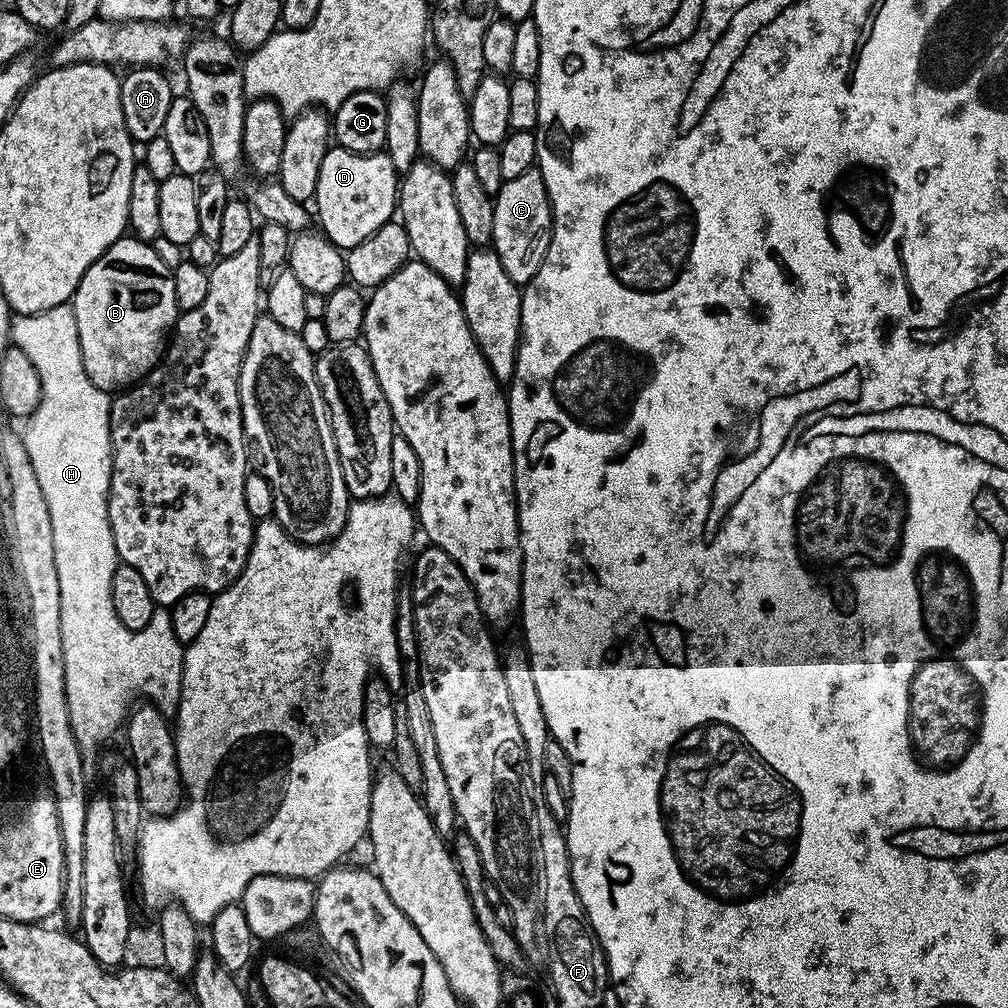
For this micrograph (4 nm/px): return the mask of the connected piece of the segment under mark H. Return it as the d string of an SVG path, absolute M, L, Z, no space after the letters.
M59 304L50 310L35 312L32 316L17 315L12 322L11 343L34 362L34 370L38 370L38 378L42 386L40 401L32 415L27 417L25 428L22 428L26 454L30 458L30 466L34 466L34 474L38 478L39 485L42 486L42 495L46 497L46 502L50 508L50 526L54 526L54 566L58 566L58 590L60 591L60 625L62 626L62 658L64 659L64 693L68 703L68 713L72 723L72 733L77 742L80 743L80 750L85 754L91 754L103 740L108 740L112 736L112 731L116 727L125 723L126 717L130 712L130 705L135 696L145 696L145 701L151 702L165 714L172 714L176 711L176 706L180 702L180 687L182 686L182 670L184 669L184 653L178 650L172 617L167 611L157 610L150 622L142 626L142 630L130 630L122 626L118 614L114 614L114 602L112 601L112 579L114 570L118 566L118 557L114 538L110 530L110 518L108 517L108 487L112 477L112 443L110 442L110 414L112 400L109 393L102 391L90 378L84 369L82 362L82 350L78 342L78 326L76 319L68 304Z

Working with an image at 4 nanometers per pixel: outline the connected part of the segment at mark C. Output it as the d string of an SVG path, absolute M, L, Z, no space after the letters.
M534 166L526 170L526 174L518 174L518 178L505 180L500 188L500 193L494 197L494 234L492 235L491 247L498 254L506 274L514 283L521 286L530 283L534 274L542 266L546 258L546 250L552 241L552 204L546 194L546 182L542 182L542 174L539 167Z

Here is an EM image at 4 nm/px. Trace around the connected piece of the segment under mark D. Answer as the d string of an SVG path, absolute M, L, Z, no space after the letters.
M339 146L329 147L326 158L322 158L322 170L318 170L318 190L314 197L314 216L320 219L319 231L327 236L330 243L341 250L358 246L374 230L389 223L398 208L398 173L394 162L383 151L373 152L371 156L363 156Z

